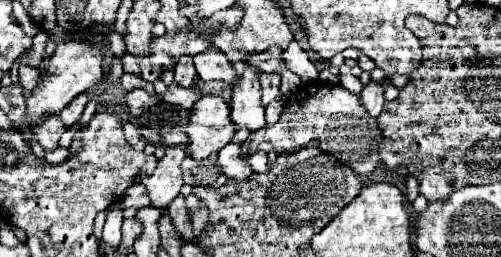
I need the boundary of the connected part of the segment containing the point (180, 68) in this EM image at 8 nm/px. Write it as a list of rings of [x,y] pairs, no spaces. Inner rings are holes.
[[[180,57],[180,61],[176,63],[174,67],[174,73],[176,73],[176,83],[182,85],[182,87],[190,87],[196,79],[196,69],[194,69],[194,63],[192,63],[192,57]]]

